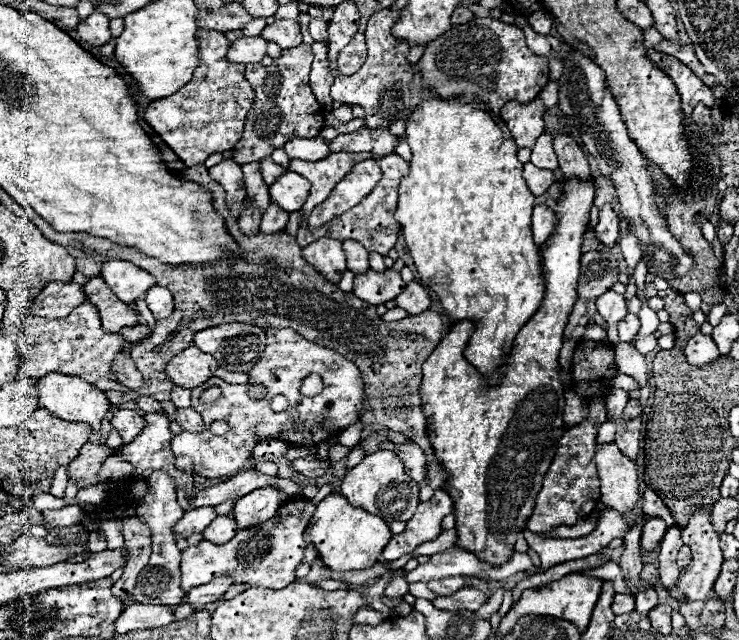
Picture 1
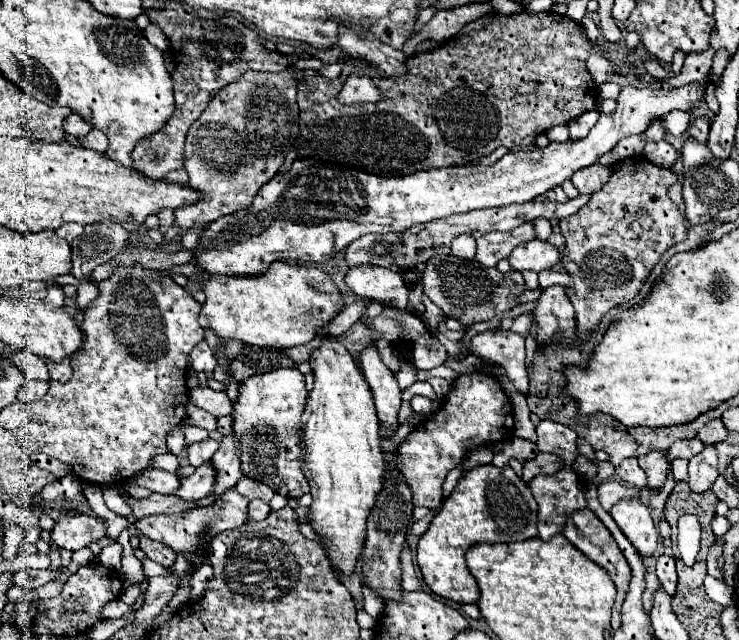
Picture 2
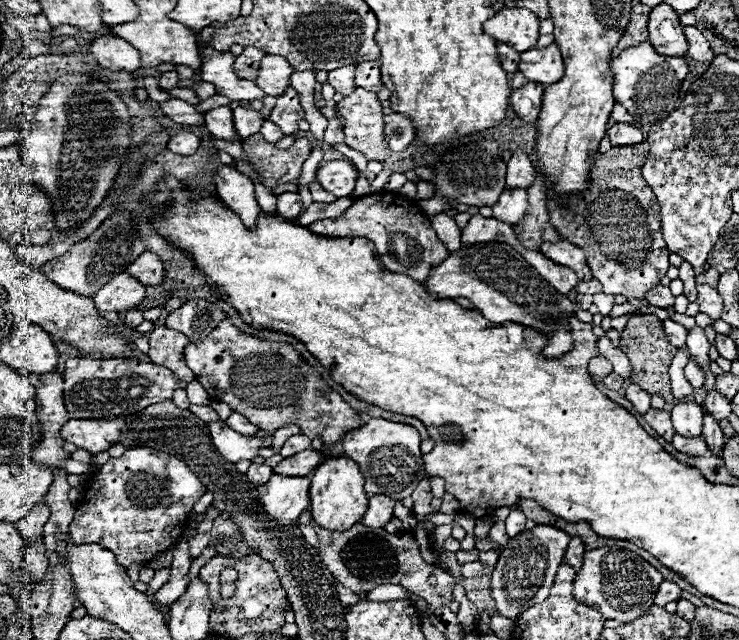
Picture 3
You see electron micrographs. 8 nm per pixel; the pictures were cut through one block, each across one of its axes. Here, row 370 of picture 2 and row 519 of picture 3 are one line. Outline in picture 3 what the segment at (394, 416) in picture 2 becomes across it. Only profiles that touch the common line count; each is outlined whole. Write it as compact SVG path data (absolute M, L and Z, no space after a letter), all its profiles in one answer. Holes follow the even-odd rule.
M372 496L368 504L368 512L362 518L362 524L370 528L384 528L392 520L394 512L394 500L388 496Z

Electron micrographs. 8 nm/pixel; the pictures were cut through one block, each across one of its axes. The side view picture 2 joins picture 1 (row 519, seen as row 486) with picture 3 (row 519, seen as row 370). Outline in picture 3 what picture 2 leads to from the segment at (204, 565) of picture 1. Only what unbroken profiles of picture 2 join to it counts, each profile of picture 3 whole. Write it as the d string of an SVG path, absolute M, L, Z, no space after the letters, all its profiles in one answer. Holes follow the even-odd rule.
M272 476L266 484L258 486L262 512L282 526L296 526L302 512L308 508L310 478Z

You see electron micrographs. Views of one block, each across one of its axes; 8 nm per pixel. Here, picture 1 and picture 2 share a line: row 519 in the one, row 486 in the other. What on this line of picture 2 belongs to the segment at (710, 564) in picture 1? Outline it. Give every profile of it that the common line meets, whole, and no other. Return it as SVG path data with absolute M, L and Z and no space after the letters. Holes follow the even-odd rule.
M708 444L700 454L690 458L688 466L688 484L694 492L706 492L714 480L718 478L718 460L716 460L716 446Z

